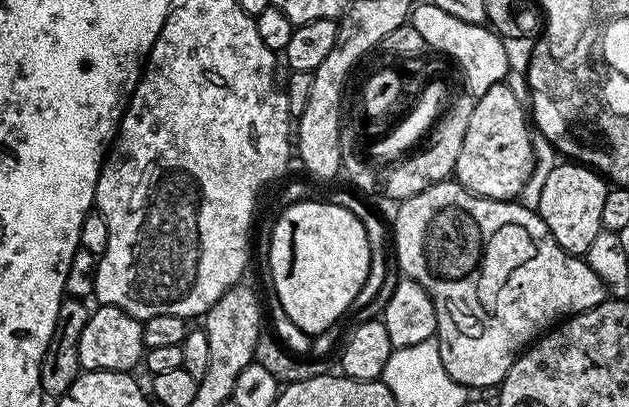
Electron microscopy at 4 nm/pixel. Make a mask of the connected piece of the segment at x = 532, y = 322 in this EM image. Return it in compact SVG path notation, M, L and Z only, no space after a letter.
M457 179L441 180L438 184L428 186L428 190L420 190L420 194L409 196L397 205L398 213L394 216L394 228L392 224L392 255L397 263L399 273L405 279L415 280L432 298L432 306L436 310L438 330L436 339L440 346L440 362L444 362L444 370L456 382L460 382L468 390L474 388L490 388L501 385L502 380L512 370L512 366L518 360L519 355L526 351L540 336L546 335L551 328L562 323L563 320L592 310L600 302L608 298L607 284L602 281L592 270L592 266L586 263L581 255L566 252L552 238L548 226L542 221L537 211L526 209L521 202L514 200L489 200L469 192Z

